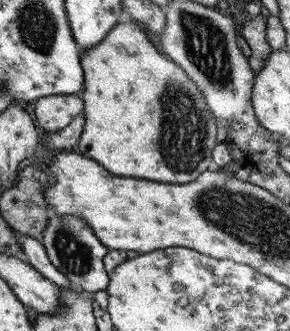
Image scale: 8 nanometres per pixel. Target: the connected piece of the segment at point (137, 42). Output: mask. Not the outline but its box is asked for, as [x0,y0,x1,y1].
[76,21,219,184]

